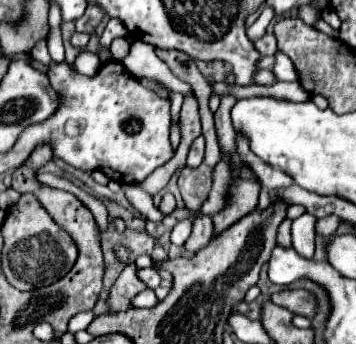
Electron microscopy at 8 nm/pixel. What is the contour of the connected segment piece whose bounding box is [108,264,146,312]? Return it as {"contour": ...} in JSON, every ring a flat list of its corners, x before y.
{"contour":[[126,264,126,268,122,270,122,274,118,276,112,292,110,292,110,298,108,298,108,304,110,308,114,308,116,312,118,310,128,310,132,304,128,304,128,300,132,300,132,296,136,296,138,292,146,290,144,282,136,276,136,264]]}

